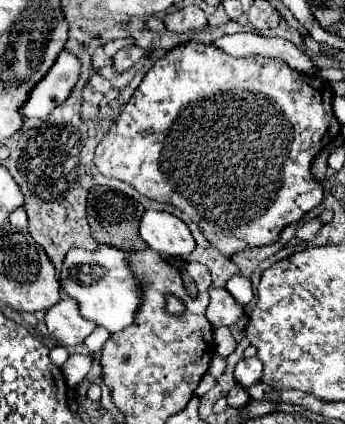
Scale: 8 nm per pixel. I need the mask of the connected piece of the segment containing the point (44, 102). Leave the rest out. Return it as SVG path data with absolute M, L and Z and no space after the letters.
M62 51L54 65L50 67L50 71L30 89L28 99L20 105L18 113L24 119L46 117L58 103L62 103L70 95L78 75L80 61L72 53Z

